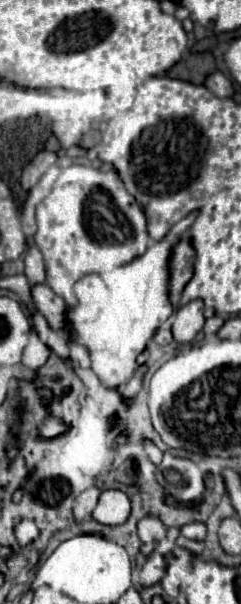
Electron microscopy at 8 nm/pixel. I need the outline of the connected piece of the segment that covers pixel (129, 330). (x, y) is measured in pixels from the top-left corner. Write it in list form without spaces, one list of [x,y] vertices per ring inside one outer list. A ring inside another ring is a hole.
[[[198,210],[184,216],[170,232],[152,246],[146,248],[142,256],[136,256],[132,262],[114,268],[110,278],[100,274],[88,274],[74,284],[76,306],[66,308],[66,328],[64,336],[68,342],[86,348],[90,354],[92,370],[100,382],[108,388],[118,388],[134,376],[136,358],[148,346],[148,340],[154,336],[152,328],[160,328],[166,322],[174,308],[170,302],[170,256],[172,248],[178,244],[182,232],[186,232],[196,220]],[[90,328],[98,328],[90,334]]]

